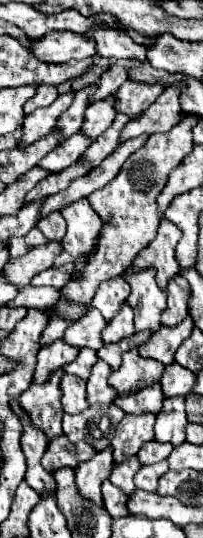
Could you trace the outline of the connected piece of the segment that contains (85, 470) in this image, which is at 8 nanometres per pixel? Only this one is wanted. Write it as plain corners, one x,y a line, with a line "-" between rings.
112,447
98,451
92,459
80,463
76,471
76,487
82,499
92,501
98,507
104,507
100,485
108,479
108,467
112,467

